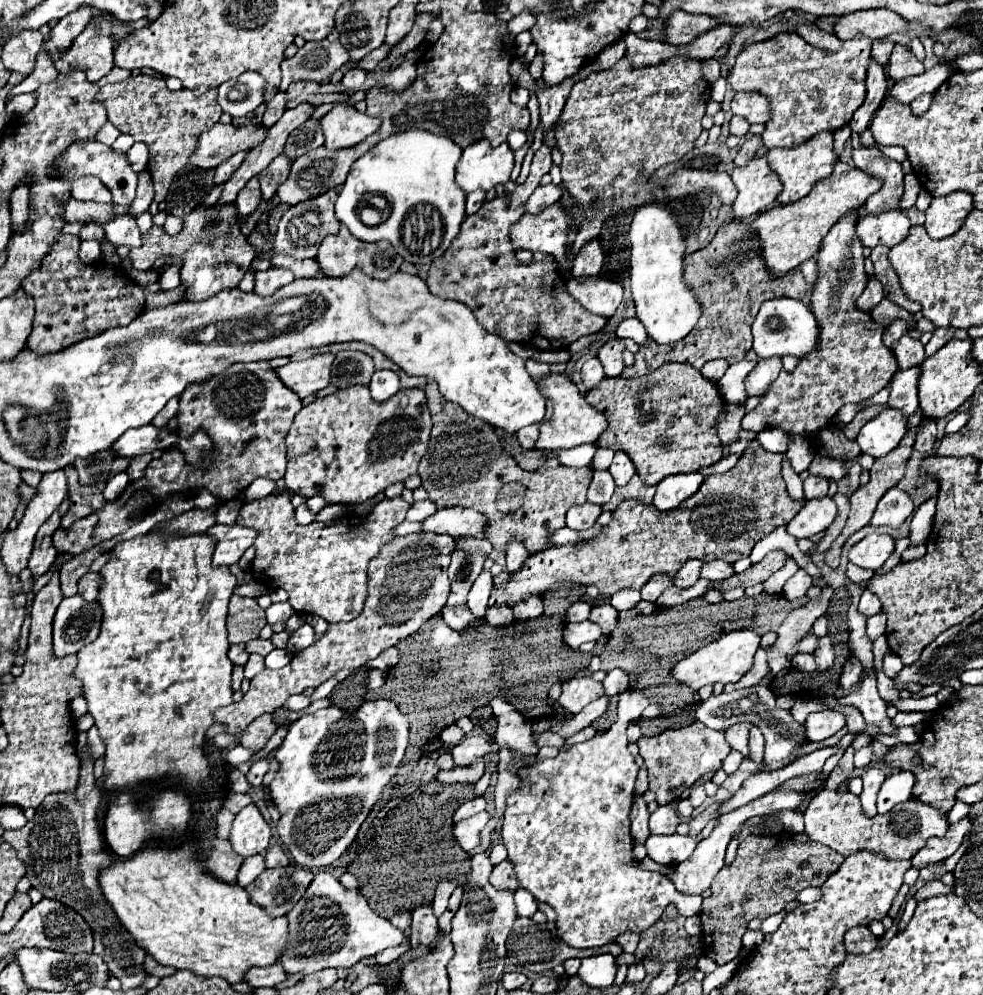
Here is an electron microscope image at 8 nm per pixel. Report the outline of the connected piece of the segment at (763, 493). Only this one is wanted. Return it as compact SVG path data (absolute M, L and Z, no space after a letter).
M751 441L731 471L705 477L697 495L687 505L673 511L659 511L655 505L645 505L635 499L619 503L613 519L603 531L589 539L559 547L547 547L527 559L519 573L511 575L505 591L491 591L489 607L517 605L529 593L541 595L553 581L575 581L595 585L601 595L611 597L619 589L641 589L653 575L665 573L675 577L689 559L713 561L723 559L735 563L747 557L753 545L773 529L787 525L803 507L805 501L791 499L782 477L781 453L769 453Z

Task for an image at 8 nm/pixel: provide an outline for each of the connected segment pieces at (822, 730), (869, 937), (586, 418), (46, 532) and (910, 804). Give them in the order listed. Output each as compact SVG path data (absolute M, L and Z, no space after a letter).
M837 711L811 713L805 721L807 739L811 739L811 741L823 741L823 739L835 735L843 727L845 727L845 715L837 713Z
M853 927L847 935L845 935L845 949L847 953L869 953L877 947L877 937L873 937L873 933L869 931L869 927Z
M551 373L543 381L539 381L539 391L553 403L553 417L551 421L539 425L541 435L537 441L537 449L555 451L555 449L571 449L583 443L591 443L591 445L597 443L601 433L607 429L607 421L597 409L587 405L587 401L579 395L579 389L569 379L569 375Z
M69 497L63 499L63 503L57 507L57 511L39 527L37 539L35 539L35 549L29 561L29 569L33 577L41 577L43 573L49 571L49 567L57 559L57 549L53 547L53 533L61 529L61 517L69 511Z
M823 789L805 811L805 833L809 839L831 847L845 857L857 851L875 851L891 859L911 859L929 837L943 837L947 827L947 819L943 819L935 807L923 805L915 799L895 805L885 815L865 817L859 797L849 791Z

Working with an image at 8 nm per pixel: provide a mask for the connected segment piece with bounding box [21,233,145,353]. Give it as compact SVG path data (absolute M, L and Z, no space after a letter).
M61 233L43 257L41 267L31 271L21 283L37 305L33 331L27 339L27 347L35 353L53 353L71 343L95 337L105 329L129 325L145 309L145 293L131 277L103 261L81 263L79 245L81 239L77 235Z

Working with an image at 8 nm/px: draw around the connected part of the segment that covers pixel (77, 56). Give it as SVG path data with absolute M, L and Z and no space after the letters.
M95 15L91 19L87 29L75 39L75 45L71 45L71 49L55 63L59 73L71 73L71 71L79 69L79 71L85 71L87 81L95 83L113 69L113 41L111 41L111 35L109 35L111 27L109 27L107 17L109 15Z

